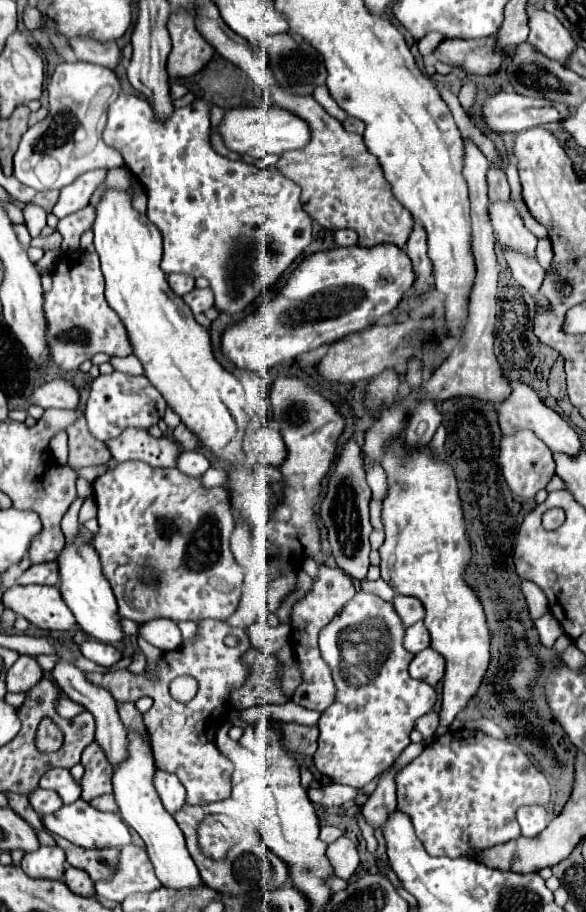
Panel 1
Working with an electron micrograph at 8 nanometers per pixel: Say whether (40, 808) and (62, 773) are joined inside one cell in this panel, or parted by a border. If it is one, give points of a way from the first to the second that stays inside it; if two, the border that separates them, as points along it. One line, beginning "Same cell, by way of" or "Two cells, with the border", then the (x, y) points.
Two cells, with the border (39, 787), (44, 789), (51, 789), (57, 792), (57, 794), (59, 794), (59, 796), (61, 797), (61, 800), (63, 800), (64, 804)

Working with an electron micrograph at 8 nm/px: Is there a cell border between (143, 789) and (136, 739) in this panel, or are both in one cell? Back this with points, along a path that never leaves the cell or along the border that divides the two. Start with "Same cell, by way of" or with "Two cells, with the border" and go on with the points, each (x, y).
Same cell, by way of (137, 764)

